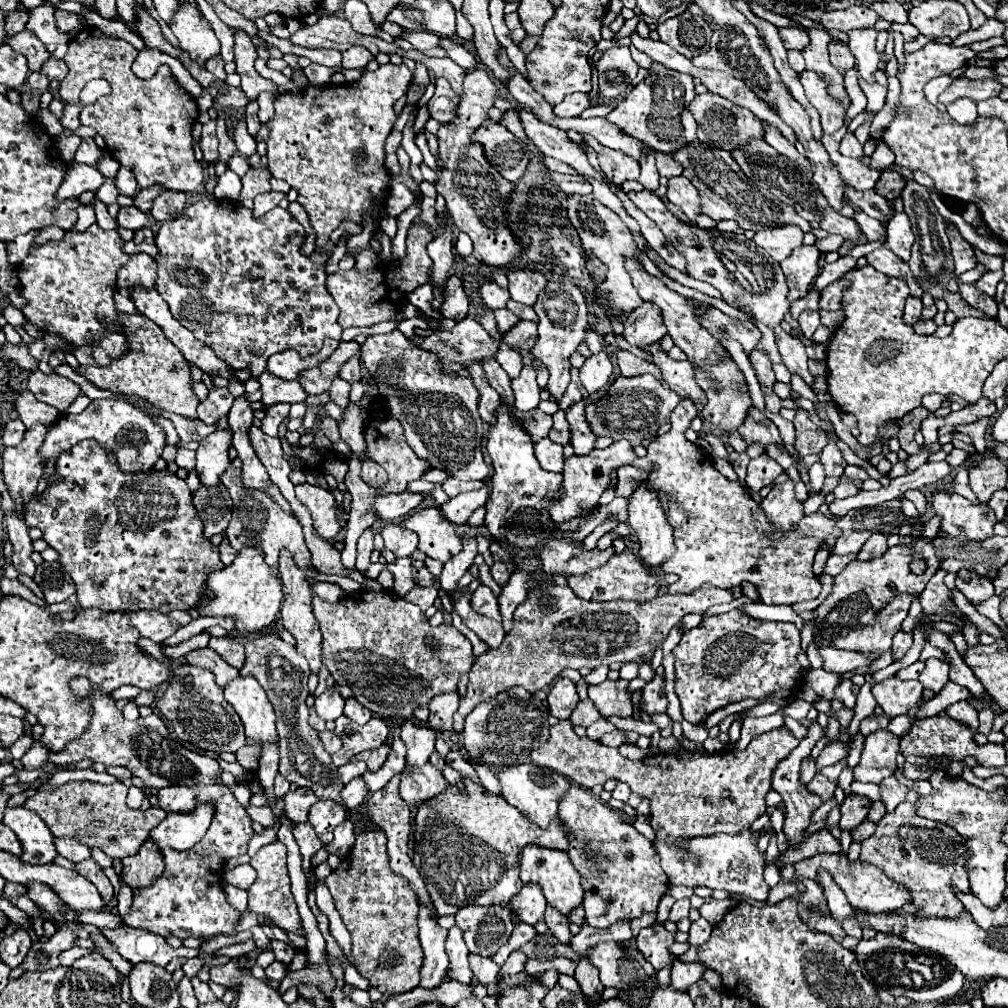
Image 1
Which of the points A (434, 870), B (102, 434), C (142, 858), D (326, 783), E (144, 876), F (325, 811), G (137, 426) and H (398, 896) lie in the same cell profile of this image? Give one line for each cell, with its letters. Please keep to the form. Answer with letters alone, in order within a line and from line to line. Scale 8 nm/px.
A
B G
C E
D
F
H

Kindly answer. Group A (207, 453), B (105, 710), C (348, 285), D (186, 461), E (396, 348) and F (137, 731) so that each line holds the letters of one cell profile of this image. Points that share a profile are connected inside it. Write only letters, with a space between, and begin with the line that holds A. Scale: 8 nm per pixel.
A
B F
C
D
E

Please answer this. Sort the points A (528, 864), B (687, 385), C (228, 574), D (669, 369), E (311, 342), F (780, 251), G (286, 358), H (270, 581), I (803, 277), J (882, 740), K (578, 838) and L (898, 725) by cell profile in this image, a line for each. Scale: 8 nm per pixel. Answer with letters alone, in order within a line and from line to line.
A
B D
C H
E
F
G
I
J
K
L

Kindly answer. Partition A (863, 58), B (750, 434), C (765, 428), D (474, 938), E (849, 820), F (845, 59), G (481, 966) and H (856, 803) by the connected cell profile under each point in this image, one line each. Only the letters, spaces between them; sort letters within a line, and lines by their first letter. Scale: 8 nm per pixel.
A
B C
D
E H
F
G

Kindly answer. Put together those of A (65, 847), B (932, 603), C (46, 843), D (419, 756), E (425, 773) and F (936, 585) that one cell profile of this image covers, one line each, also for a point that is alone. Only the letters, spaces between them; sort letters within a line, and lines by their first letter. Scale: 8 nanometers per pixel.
A
B F
C
D
E

